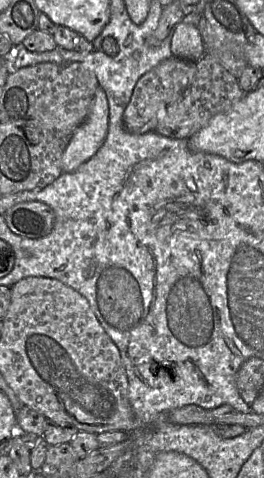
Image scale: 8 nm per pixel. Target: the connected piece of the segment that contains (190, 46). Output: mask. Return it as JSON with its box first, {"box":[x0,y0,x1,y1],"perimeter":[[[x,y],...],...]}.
{"box":[171,21,205,60],"perimeter":[[[184,21],[176,24],[173,28],[171,52],[173,57],[186,60],[203,57],[205,46],[198,27]]]}

